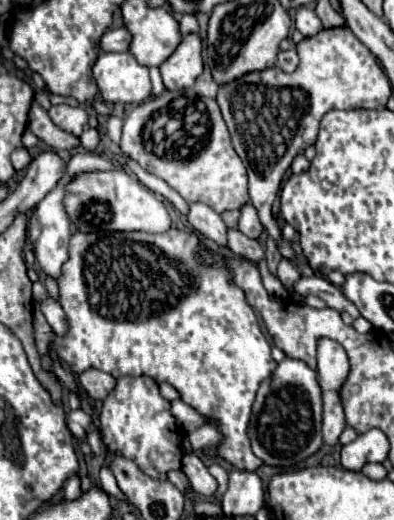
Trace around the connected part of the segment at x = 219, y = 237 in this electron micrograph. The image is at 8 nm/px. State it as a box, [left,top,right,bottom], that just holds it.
[188,203,228,247]

